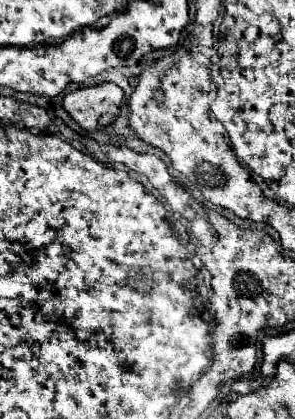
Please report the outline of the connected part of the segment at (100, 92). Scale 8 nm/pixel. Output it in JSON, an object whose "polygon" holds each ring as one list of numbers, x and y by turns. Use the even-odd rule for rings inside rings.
{"polygon":[[104,82,98,86,78,88,66,94,62,100,62,106,84,130,92,132,92,130,98,130,100,126,98,120,102,114,118,116,122,98,124,98,124,92,116,84]]}

